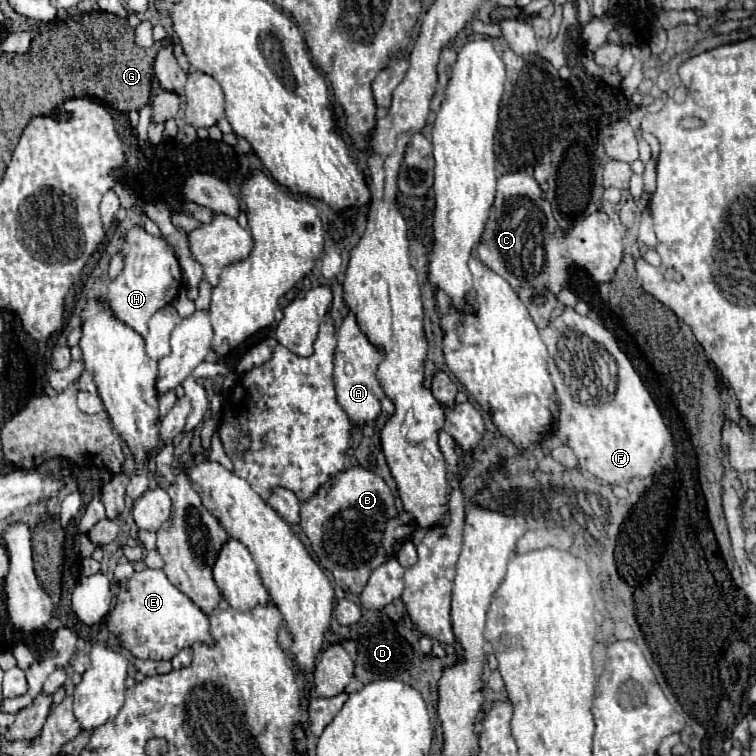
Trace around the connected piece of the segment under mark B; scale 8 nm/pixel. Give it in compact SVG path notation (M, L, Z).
M352 467L348 471L342 471L336 477L332 477L324 487L320 487L318 493L300 507L300 519L302 519L300 525L306 537L310 539L312 551L316 553L320 565L332 573L338 587L356 595L362 593L370 573L382 563L386 563L390 557L394 557L398 541L406 539L412 533L408 525L400 523L394 507L394 495L384 483L384 479L362 467Z

